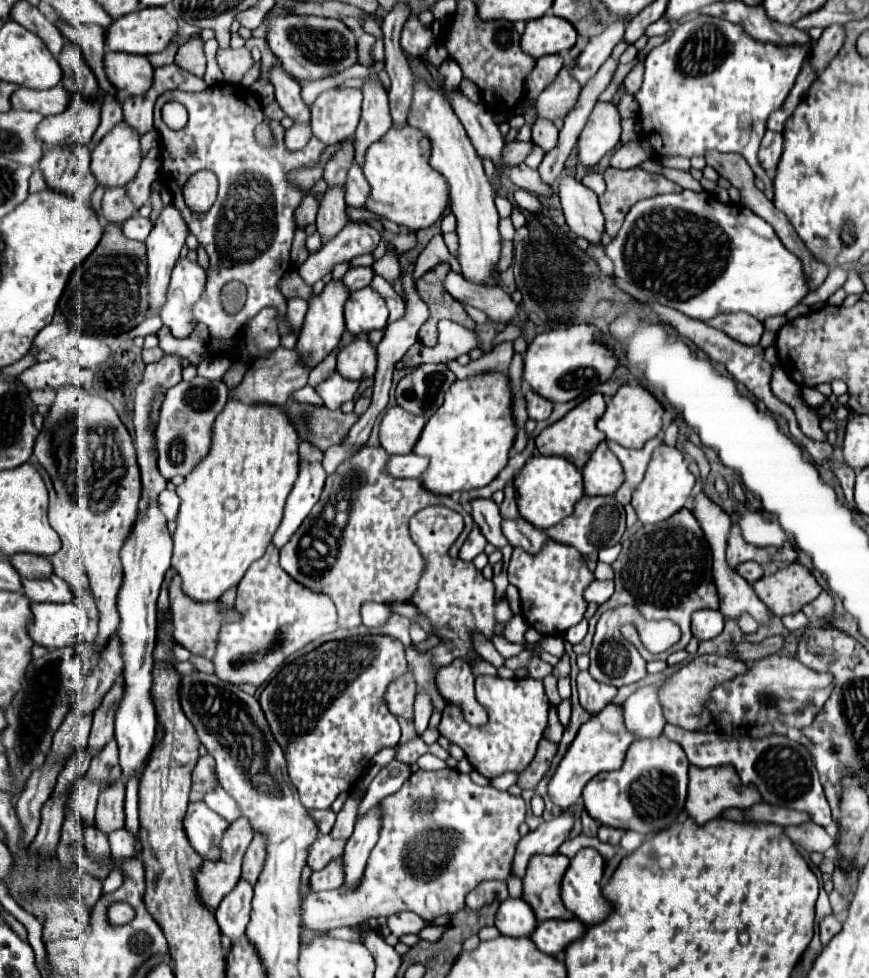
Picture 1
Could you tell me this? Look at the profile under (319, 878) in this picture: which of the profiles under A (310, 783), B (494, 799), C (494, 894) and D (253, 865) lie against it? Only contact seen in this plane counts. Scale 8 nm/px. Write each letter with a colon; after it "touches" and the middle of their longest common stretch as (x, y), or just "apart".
A: apart
B: touches (327, 889)
C: apart
D: apart

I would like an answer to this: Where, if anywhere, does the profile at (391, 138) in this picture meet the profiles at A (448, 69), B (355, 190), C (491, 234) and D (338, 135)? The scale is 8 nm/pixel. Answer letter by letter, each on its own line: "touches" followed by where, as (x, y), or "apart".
A: apart
B: touches (369, 186)
C: touches (429, 159)
D: apart

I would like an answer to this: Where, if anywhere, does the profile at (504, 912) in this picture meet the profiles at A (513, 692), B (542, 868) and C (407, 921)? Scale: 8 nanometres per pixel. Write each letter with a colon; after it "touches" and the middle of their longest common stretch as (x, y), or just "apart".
A: apart
B: touches (531, 908)
C: apart

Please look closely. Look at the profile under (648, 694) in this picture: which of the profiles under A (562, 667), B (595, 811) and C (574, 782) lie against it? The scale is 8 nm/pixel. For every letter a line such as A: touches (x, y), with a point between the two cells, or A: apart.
A: apart
B: touches (649, 737)
C: touches (625, 723)

